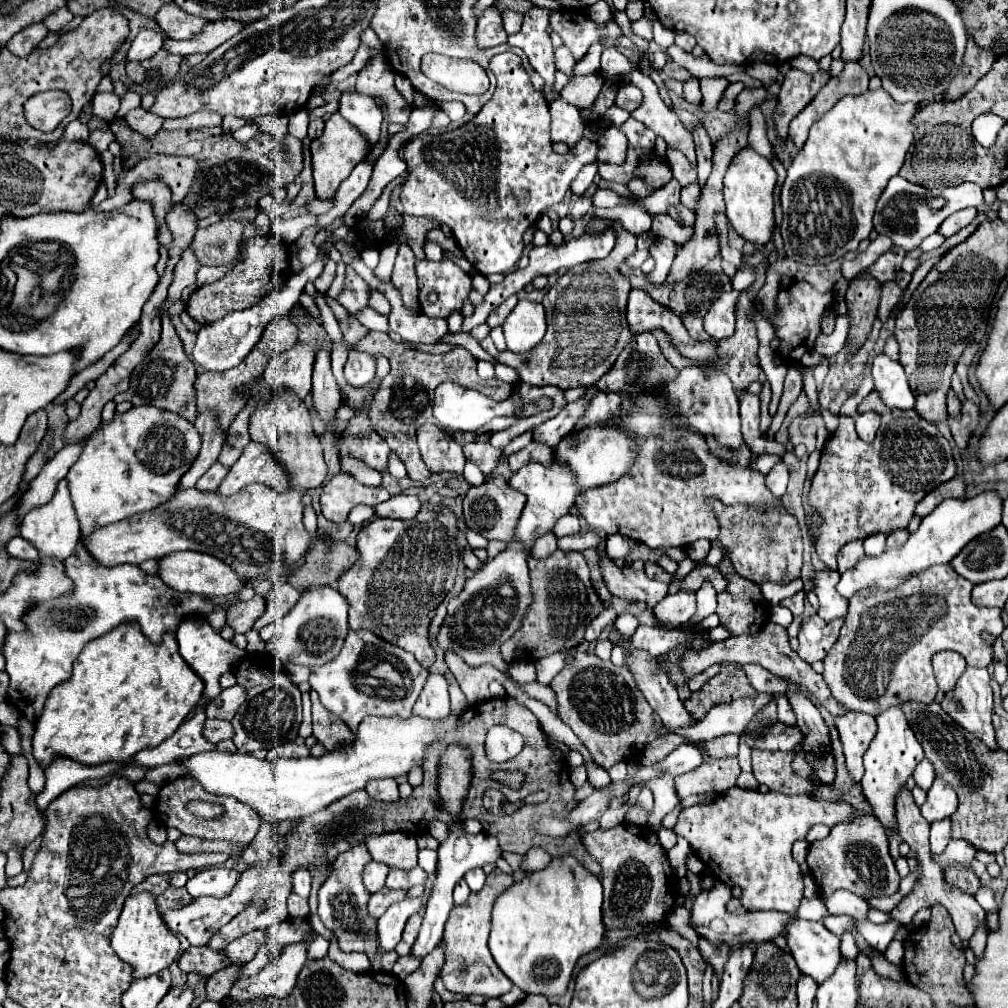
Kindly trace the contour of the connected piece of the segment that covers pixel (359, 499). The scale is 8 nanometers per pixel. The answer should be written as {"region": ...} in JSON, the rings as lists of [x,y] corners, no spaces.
{"region":[[[340,469],[338,473],[340,475],[334,475],[324,485],[322,495],[320,495],[322,515],[332,523],[344,523],[350,509],[356,505],[372,505],[374,507],[390,497],[388,491],[382,487],[374,489],[374,487],[360,485],[354,477],[348,477],[348,473],[344,469]]]}

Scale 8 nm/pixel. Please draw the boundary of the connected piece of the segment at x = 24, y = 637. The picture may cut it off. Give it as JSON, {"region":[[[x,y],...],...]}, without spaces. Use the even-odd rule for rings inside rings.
{"region":[[[76,555],[66,559],[66,573],[74,579],[74,597],[60,597],[54,605],[36,605],[28,615],[26,623],[30,625],[30,633],[8,633],[6,635],[6,673],[10,675],[10,701],[18,707],[22,719],[16,729],[22,737],[24,755],[29,763],[28,785],[37,795],[45,786],[45,776],[38,762],[32,756],[32,735],[34,723],[44,709],[44,703],[50,691],[66,681],[72,673],[72,663],[80,655],[86,643],[102,637],[116,625],[124,621],[138,621],[146,637],[158,643],[166,631],[176,631],[178,621],[184,615],[198,613],[208,615],[214,611],[214,605],[204,601],[202,595],[180,593],[162,583],[158,575],[144,573],[138,565],[116,565],[116,567],[96,567],[80,563]],[[56,623],[66,623],[66,627],[56,627]]]}

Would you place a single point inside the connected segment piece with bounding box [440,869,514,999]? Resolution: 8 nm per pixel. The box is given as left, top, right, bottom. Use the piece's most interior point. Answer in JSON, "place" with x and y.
{"place":[465,940]}

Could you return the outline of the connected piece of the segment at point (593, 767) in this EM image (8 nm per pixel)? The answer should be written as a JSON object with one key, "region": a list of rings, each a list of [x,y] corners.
{"region":[[[584,762],[584,765],[587,768],[588,780],[595,788],[605,787],[611,782],[608,773],[605,770],[601,770],[601,767],[595,762]]]}

